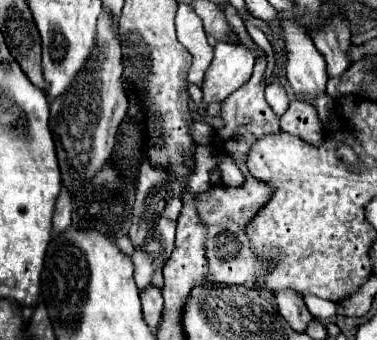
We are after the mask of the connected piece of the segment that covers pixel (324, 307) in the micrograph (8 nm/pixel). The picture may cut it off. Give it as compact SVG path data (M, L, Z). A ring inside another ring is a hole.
M305 294L303 300L305 300L313 318L329 318L335 314L335 302L331 302L331 300L323 300L313 294Z

